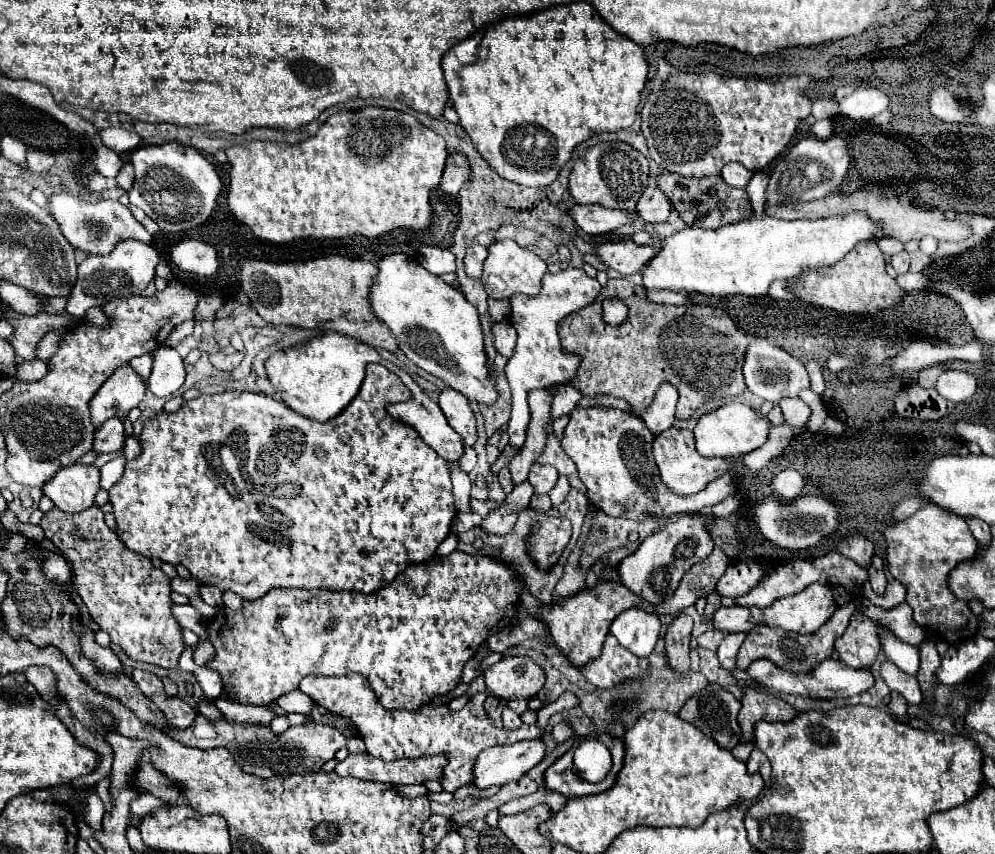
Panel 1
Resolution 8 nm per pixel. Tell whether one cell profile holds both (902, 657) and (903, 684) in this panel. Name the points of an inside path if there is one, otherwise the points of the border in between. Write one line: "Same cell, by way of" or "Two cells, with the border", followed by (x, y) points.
Two cells, with the border (888, 660), (891, 660), (896, 666), (898, 666), (900, 670), (902, 670), (902, 672), (907, 672), (908, 674), (915, 675)

